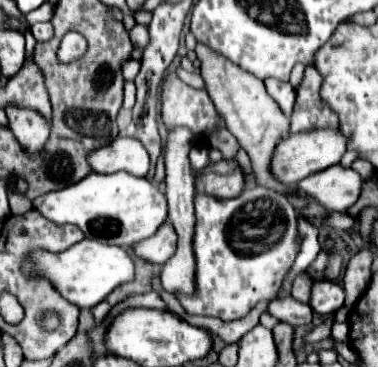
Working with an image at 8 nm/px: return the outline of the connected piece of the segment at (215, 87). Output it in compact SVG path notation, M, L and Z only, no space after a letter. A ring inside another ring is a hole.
M198 44L196 46L196 56L202 62L202 78L206 82L208 96L212 98L216 110L224 116L226 128L236 136L236 140L240 142L240 146L248 152L248 156L252 160L252 170L254 170L256 184L266 186L266 188L276 190L276 192L282 192L282 194L292 194L294 190L290 190L286 184L278 182L272 176L272 170L270 170L274 148L284 138L284 134L290 132L290 118L286 118L280 112L278 104L268 96L262 80L258 80L252 74L244 72L240 66L236 66L230 60L222 58L214 50L210 50L208 46Z

